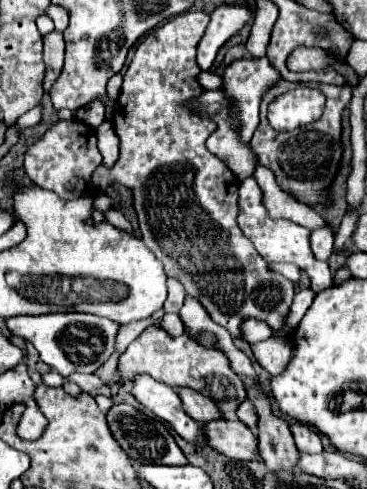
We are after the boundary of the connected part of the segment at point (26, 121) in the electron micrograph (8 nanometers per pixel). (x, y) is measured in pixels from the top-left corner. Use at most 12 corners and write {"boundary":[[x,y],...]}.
{"boundary":[[34,106],[18,118],[20,128],[36,126],[42,120],[42,106]]}

